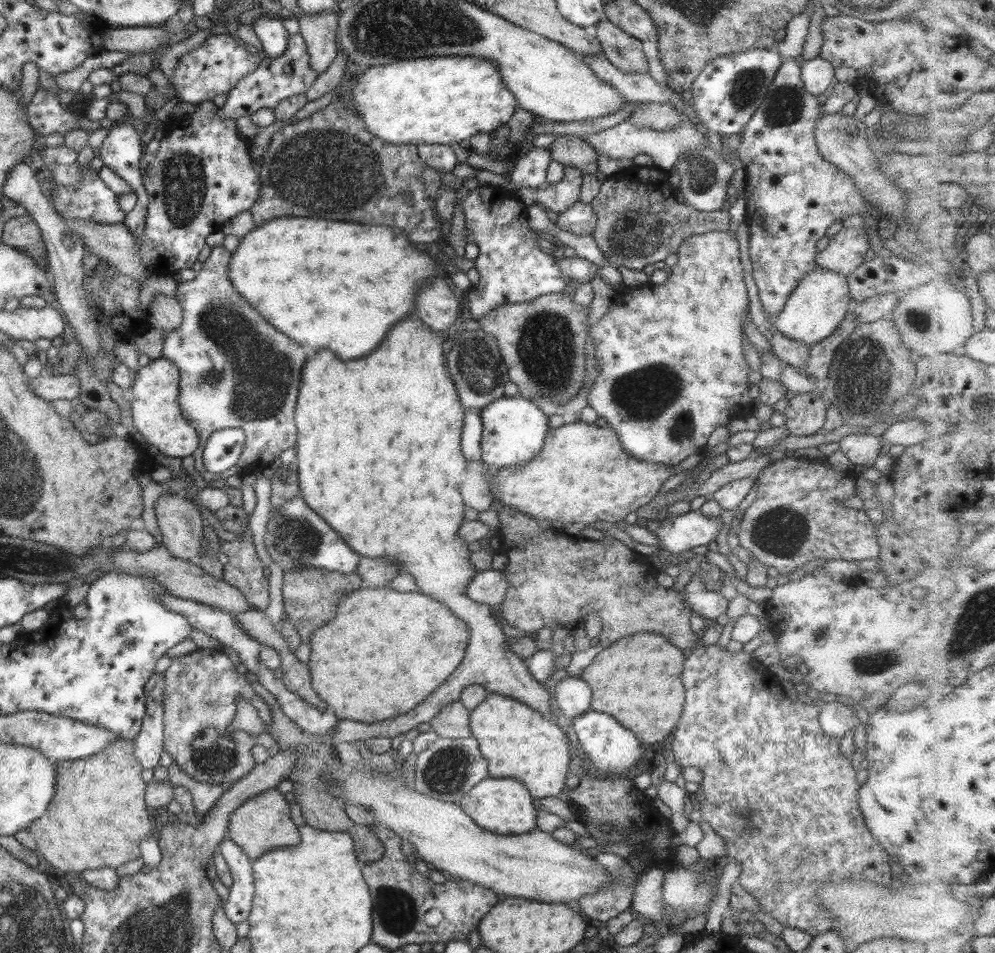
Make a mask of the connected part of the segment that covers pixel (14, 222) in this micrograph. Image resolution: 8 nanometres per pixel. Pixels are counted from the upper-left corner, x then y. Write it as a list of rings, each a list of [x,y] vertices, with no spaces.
[[[21,212],[7,221],[2,228],[1,242],[27,252],[38,268],[46,268],[45,249],[40,229],[27,212]]]

